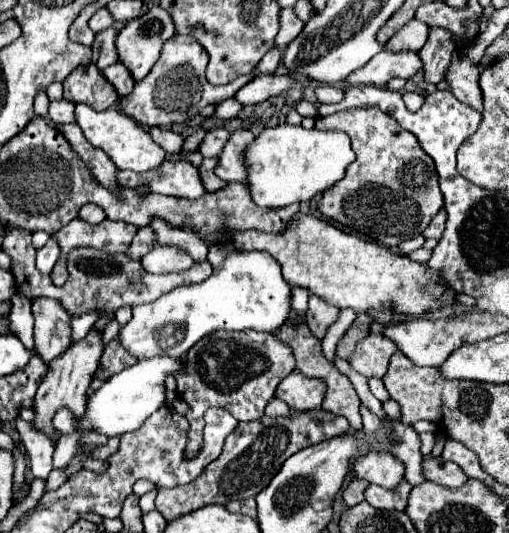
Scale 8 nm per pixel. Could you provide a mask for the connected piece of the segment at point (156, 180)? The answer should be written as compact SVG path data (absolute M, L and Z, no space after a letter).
M165 161L151 173L119 171L119 183L123 187L137 187L147 183L149 191L185 199L197 199L205 195L205 185L201 181L199 169L189 161Z

